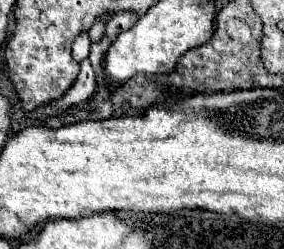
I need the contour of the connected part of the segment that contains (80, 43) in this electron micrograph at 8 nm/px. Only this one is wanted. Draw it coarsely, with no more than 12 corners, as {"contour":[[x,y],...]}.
{"contour":[[80,34],[72,44],[72,56],[78,62],[90,54],[88,34]]}

